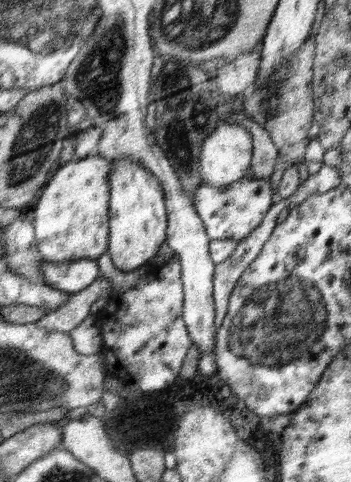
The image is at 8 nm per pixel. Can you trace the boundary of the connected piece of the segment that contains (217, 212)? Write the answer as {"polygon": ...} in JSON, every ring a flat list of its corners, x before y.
{"polygon":[[244,175,240,180,226,187,214,188,210,184,203,183,192,196,195,210,202,220,210,241,242,241,262,223,274,200,276,198,270,179,254,179,249,175]]}

